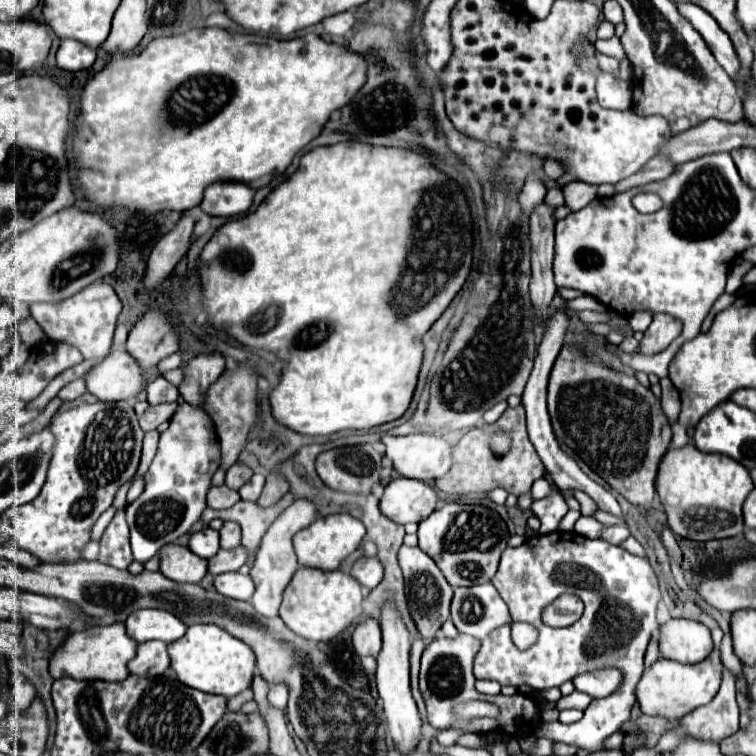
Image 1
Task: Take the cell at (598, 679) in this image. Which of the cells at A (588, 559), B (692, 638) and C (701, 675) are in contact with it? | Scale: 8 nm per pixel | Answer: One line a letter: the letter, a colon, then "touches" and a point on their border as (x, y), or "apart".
A: touches (603, 668)
B: apart
C: apart

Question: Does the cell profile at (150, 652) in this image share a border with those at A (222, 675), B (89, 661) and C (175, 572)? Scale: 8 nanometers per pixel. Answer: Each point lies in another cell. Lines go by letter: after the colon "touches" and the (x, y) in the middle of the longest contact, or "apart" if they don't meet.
A: touches (168, 656)
B: touches (131, 659)
C: apart

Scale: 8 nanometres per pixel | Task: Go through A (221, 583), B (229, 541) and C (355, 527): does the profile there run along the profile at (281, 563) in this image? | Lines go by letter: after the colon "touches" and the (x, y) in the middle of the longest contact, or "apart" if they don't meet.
A: touches (254, 584)
B: apart
C: touches (292, 540)

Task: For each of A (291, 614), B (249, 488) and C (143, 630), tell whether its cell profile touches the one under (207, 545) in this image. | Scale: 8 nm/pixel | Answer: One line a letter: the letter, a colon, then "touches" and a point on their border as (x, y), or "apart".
A: apart
B: apart
C: apart

